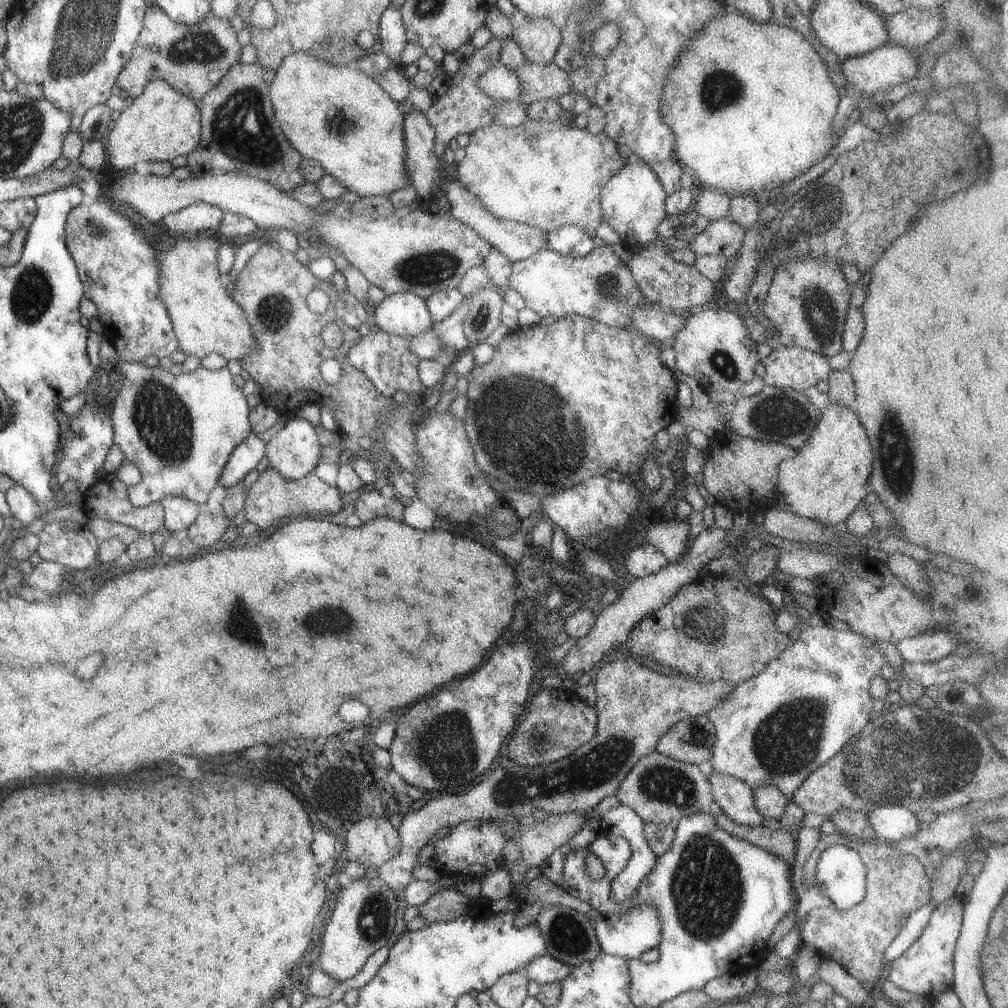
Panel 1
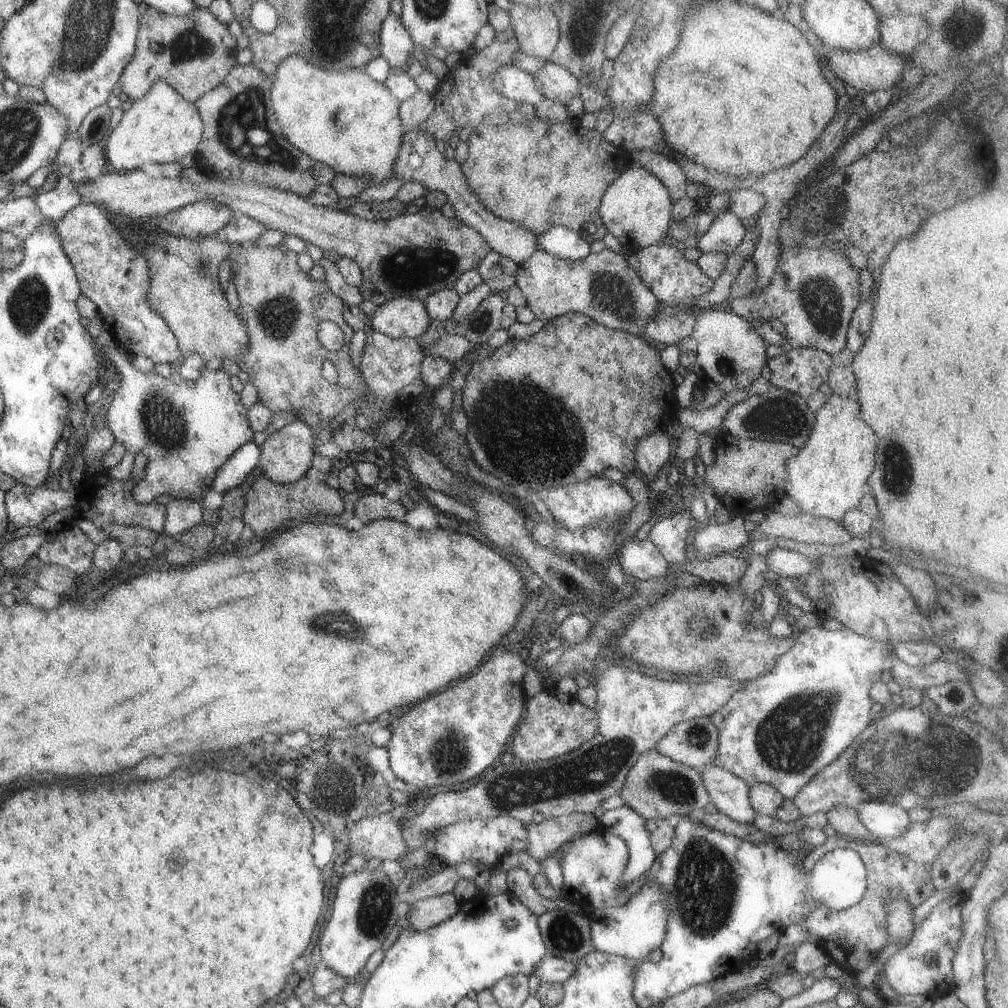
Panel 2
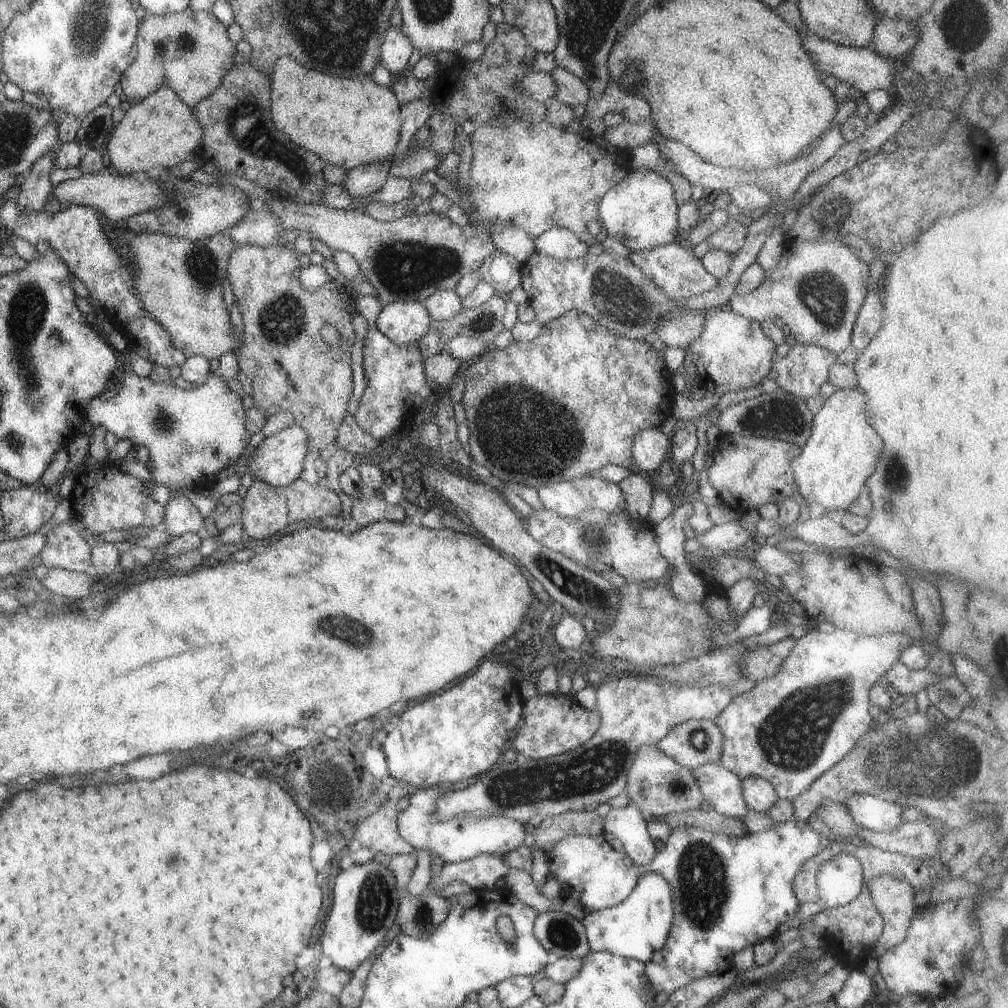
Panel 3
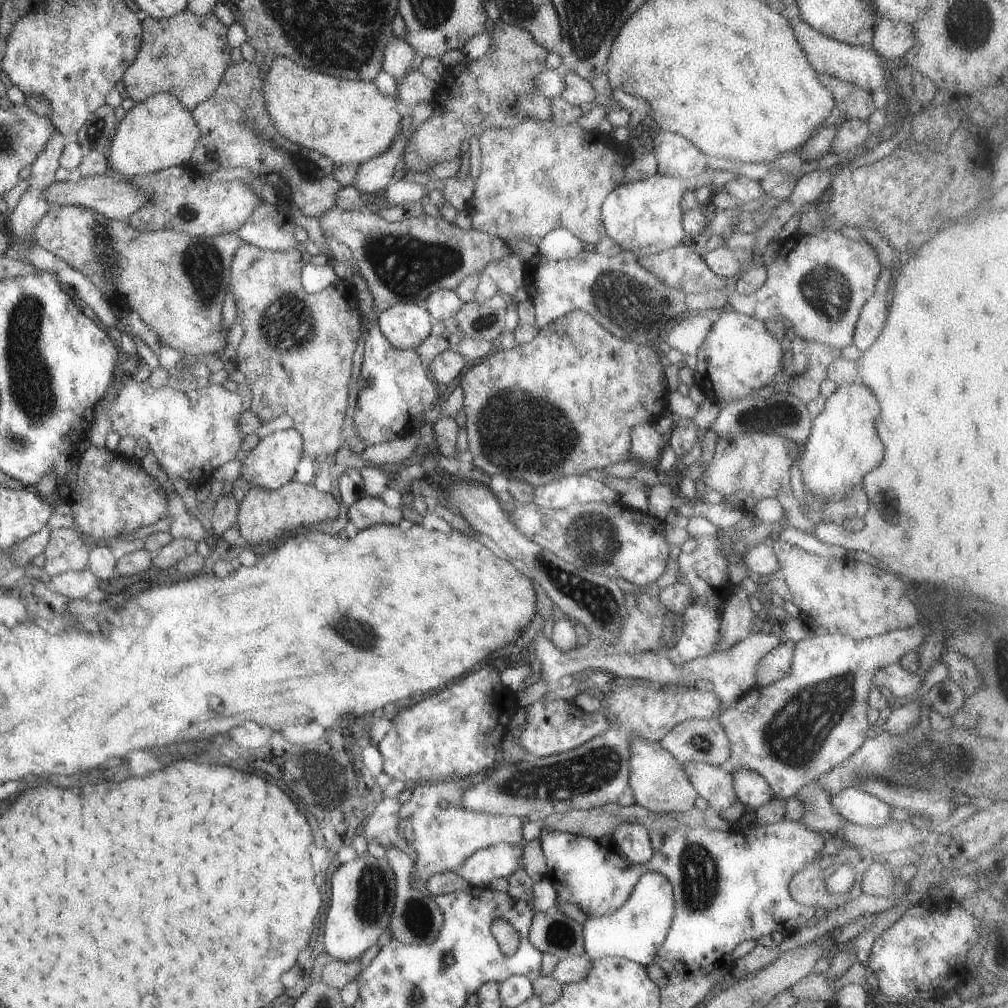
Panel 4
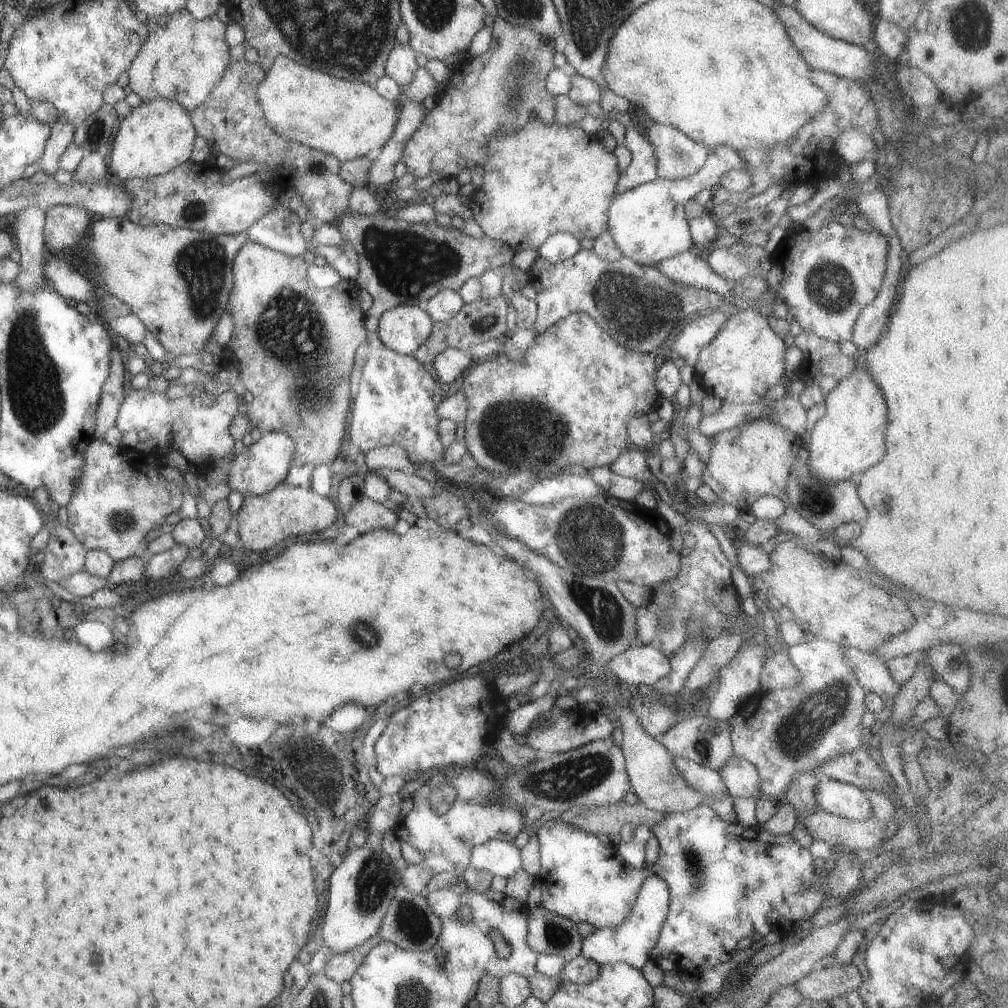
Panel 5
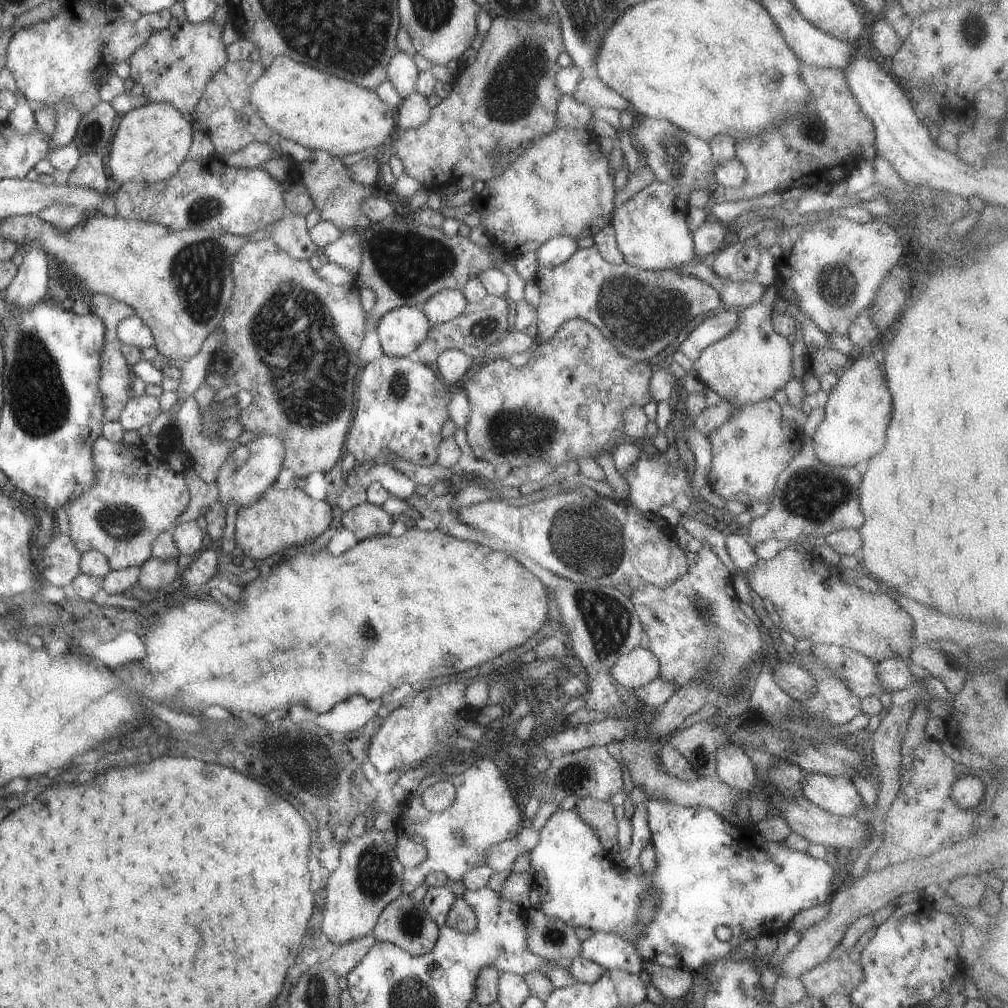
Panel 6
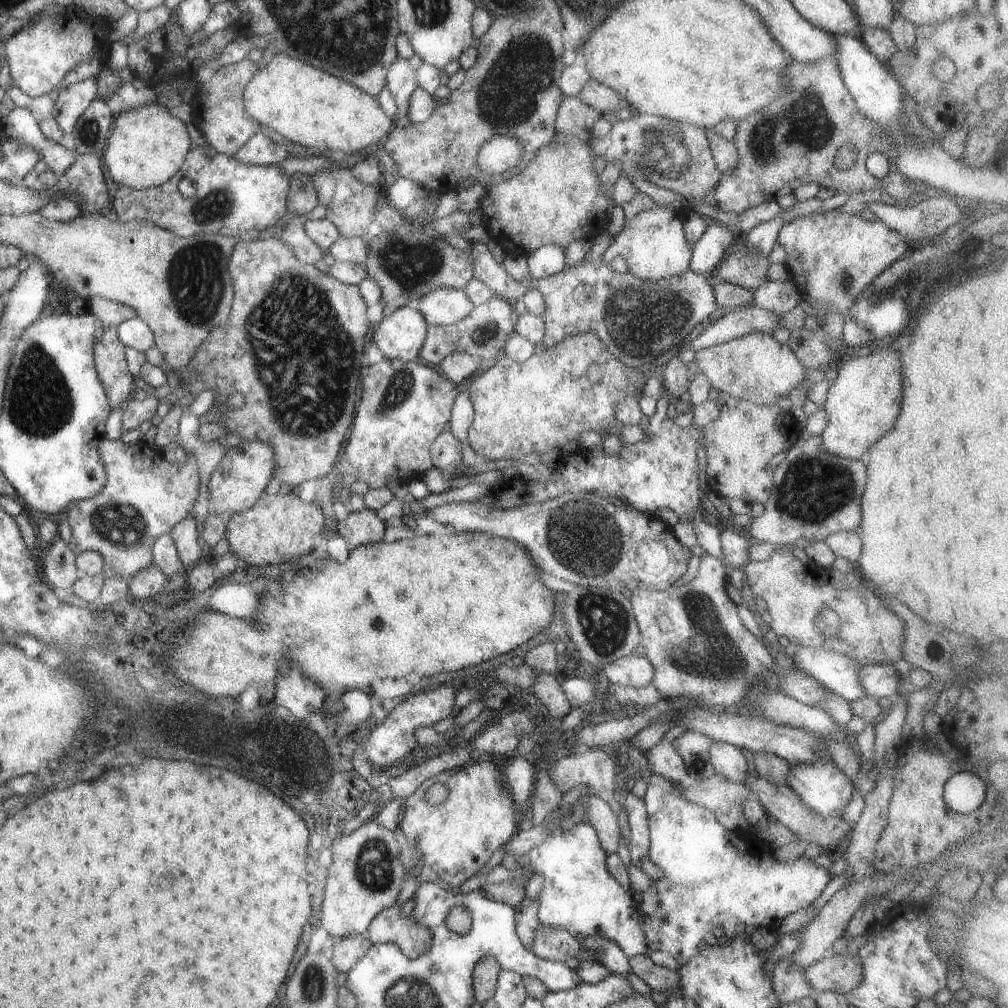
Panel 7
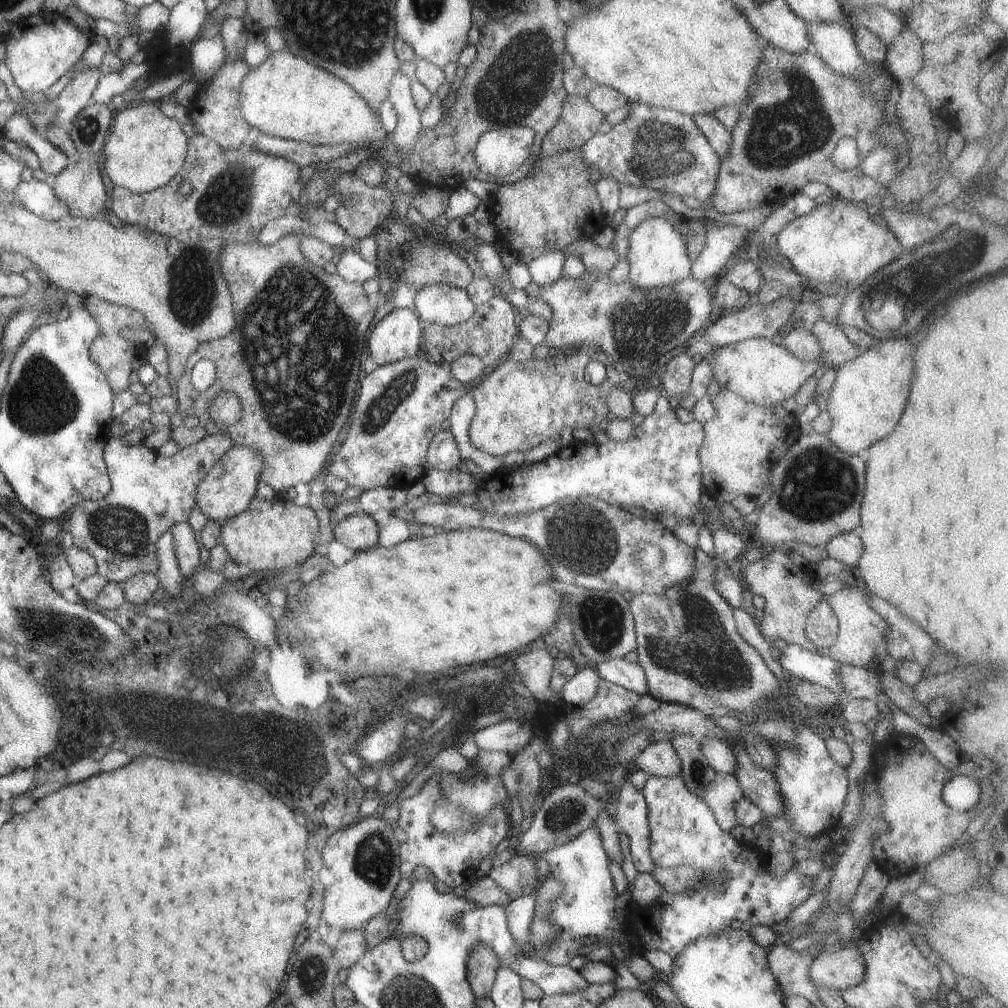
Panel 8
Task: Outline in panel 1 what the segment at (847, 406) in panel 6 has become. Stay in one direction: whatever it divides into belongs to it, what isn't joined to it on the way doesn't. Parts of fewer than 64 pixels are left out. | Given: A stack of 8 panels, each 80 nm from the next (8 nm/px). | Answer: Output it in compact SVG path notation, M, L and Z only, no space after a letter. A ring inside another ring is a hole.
M829 404L821 410L815 428L807 443L792 458L777 464L775 490L780 502L787 505L786 511L801 518L813 520L825 528L843 532L845 520L865 498L870 495L868 477L871 473L871 446L861 424L851 410L845 406Z

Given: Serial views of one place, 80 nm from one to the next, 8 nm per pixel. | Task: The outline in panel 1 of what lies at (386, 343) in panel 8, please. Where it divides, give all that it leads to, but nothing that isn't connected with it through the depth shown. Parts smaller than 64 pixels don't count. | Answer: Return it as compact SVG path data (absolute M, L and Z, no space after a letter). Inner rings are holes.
M407 292L385 295L369 322L387 334L408 338L429 330L433 324L425 300Z

